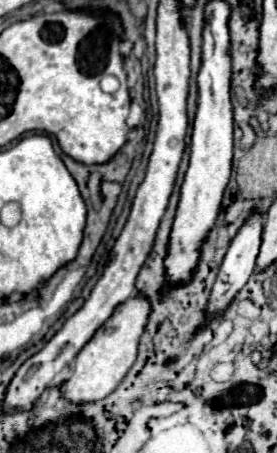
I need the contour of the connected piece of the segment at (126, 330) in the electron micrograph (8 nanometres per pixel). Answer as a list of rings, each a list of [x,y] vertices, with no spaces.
[[[137,294],[115,308],[113,316],[93,334],[93,338],[77,354],[73,376],[65,382],[65,390],[63,390],[67,400],[73,402],[101,400],[119,386],[123,376],[137,360],[139,338],[145,332],[149,314],[151,314],[151,302],[143,294]]]

